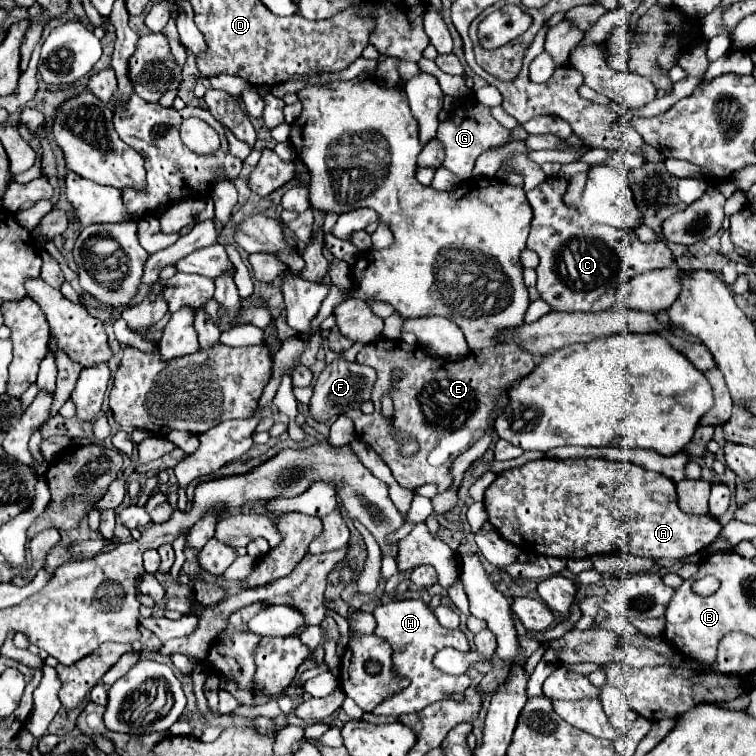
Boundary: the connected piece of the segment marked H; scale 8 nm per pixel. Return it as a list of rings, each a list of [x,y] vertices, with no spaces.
[[[405,599],[405,601],[391,601],[387,605],[379,605],[373,611],[375,619],[377,619],[377,629],[375,635],[383,637],[385,641],[391,643],[391,647],[395,649],[395,669],[399,669],[399,673],[403,673],[403,677],[407,677],[411,681],[411,685],[399,695],[393,697],[391,701],[383,701],[383,705],[379,705],[377,709],[373,709],[373,715],[407,715],[407,713],[417,713],[421,709],[425,709],[427,705],[445,699],[445,695],[451,691],[459,691],[463,693],[469,685],[471,679],[467,675],[457,677],[457,675],[447,675],[443,671],[439,671],[433,665],[433,657],[437,651],[441,651],[443,647],[453,647],[459,651],[469,651],[469,643],[467,637],[461,629],[445,629],[433,609],[423,603],[421,599]]]

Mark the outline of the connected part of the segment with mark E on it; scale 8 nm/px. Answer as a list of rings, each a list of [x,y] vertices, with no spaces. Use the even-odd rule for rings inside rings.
[[[379,339],[371,345],[365,345],[357,353],[357,363],[369,365],[377,371],[377,381],[373,389],[375,411],[363,415],[359,409],[349,411],[347,417],[355,423],[355,433],[367,445],[371,445],[383,463],[391,469],[397,483],[405,489],[417,489],[425,483],[437,483],[439,493],[443,493],[451,483],[451,465],[453,459],[465,453],[477,437],[483,437],[493,421],[493,411],[497,407],[497,397],[507,385],[515,383],[519,377],[525,377],[533,371],[535,361],[521,343],[503,343],[479,353],[469,353],[465,359],[449,361],[439,357],[425,355],[419,347],[407,345],[401,339]],[[403,369],[403,379],[391,385],[391,371]],[[385,393],[393,395],[395,417],[393,421],[381,415],[381,397]],[[401,429],[419,441],[419,453],[413,457],[401,457],[399,443],[393,437],[393,431]]]

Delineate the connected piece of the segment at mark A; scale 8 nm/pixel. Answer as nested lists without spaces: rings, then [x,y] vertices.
[[[539,459],[503,471],[485,491],[487,521],[495,531],[527,555],[549,555],[561,559],[585,559],[625,551],[639,557],[685,559],[709,547],[721,525],[713,515],[689,515],[677,505],[675,483],[655,471],[625,461],[607,459]]]

